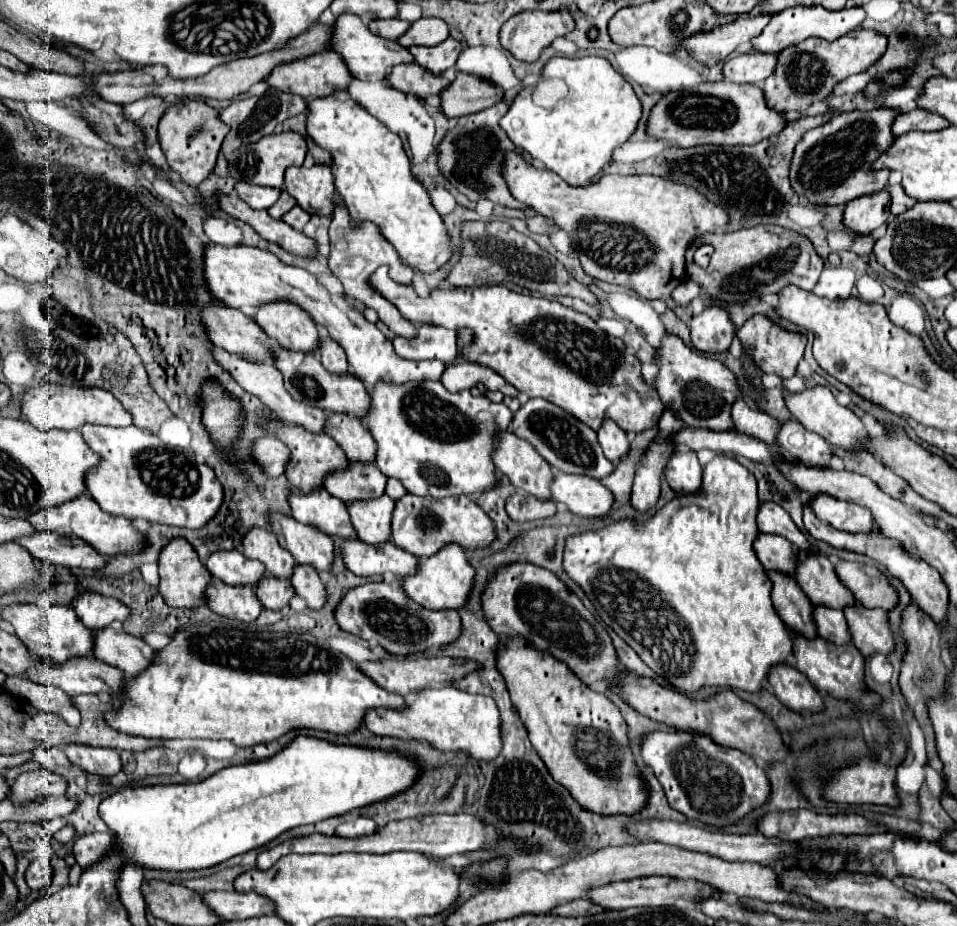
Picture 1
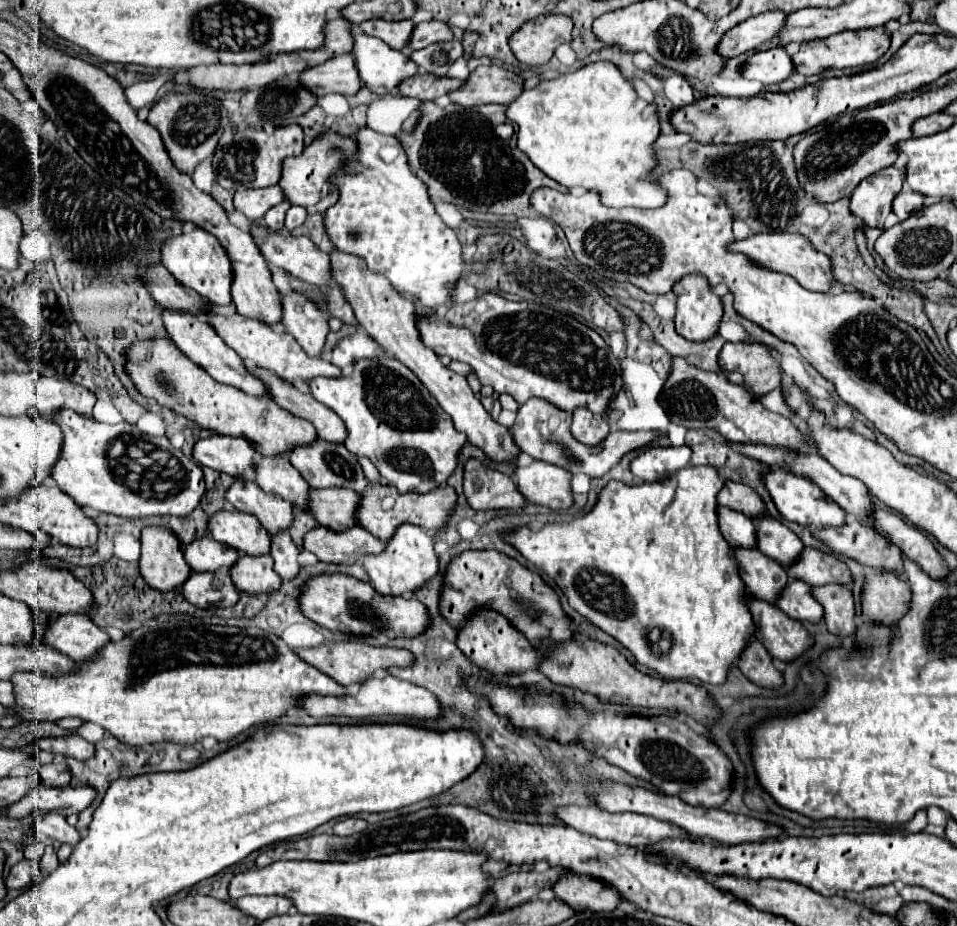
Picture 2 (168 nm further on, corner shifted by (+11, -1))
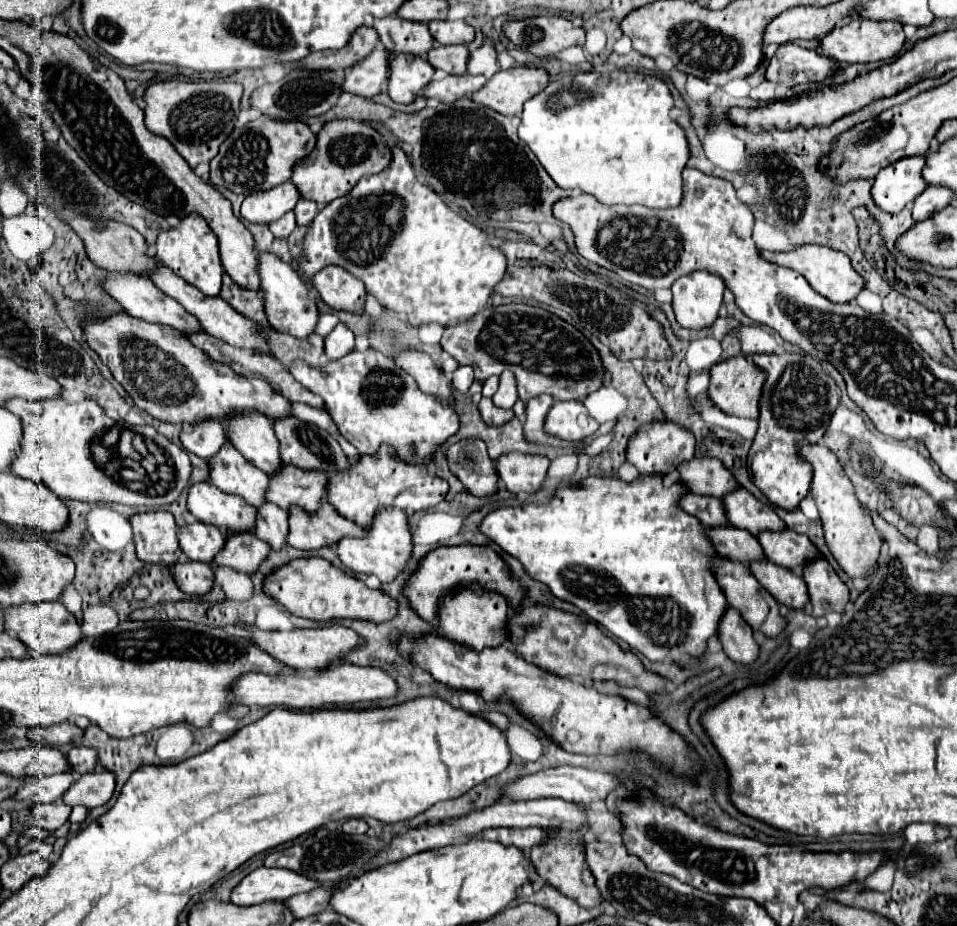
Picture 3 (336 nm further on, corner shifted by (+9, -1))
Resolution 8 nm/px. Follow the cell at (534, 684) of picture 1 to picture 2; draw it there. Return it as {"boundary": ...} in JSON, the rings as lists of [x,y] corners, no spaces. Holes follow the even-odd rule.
{"boundary":[[[481,611],[481,615],[473,615],[469,623],[463,623],[459,627],[457,635],[457,647],[463,651],[463,655],[475,663],[479,669],[489,671],[491,675],[505,675],[505,673],[525,673],[529,669],[537,669],[539,665],[539,651],[517,631],[505,617],[497,615],[497,611]]]}

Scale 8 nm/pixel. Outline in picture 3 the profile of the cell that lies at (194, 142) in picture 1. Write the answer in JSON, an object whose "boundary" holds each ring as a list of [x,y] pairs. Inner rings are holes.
{"boundary":[[[159,81],[145,91],[145,125],[157,135],[169,139],[177,153],[195,169],[199,163],[209,163],[219,145],[229,137],[233,121],[239,115],[243,87],[233,81]],[[231,127],[231,129],[229,129]]]}

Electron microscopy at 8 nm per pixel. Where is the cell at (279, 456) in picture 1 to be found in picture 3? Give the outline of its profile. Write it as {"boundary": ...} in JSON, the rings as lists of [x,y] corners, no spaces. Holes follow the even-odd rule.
{"boundary":[[[207,421],[195,425],[193,433],[181,433],[181,443],[185,451],[201,457],[201,459],[213,459],[223,445],[229,445],[227,437],[227,423],[223,421]]]}

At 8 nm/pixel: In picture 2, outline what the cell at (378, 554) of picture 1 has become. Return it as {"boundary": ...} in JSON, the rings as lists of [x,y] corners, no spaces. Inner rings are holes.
{"boundary":[[[359,525],[341,533],[335,533],[329,527],[315,527],[303,537],[303,549],[315,553],[319,561],[351,565],[361,563],[363,555],[367,553],[381,553],[385,543]]]}

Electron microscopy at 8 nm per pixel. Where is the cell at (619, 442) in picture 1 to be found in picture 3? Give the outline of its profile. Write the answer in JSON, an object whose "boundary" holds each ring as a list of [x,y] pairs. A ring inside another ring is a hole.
{"boundary":[[[555,401],[545,419],[545,431],[551,431],[551,435],[559,435],[567,441],[581,441],[597,429],[599,423],[579,401]]]}

